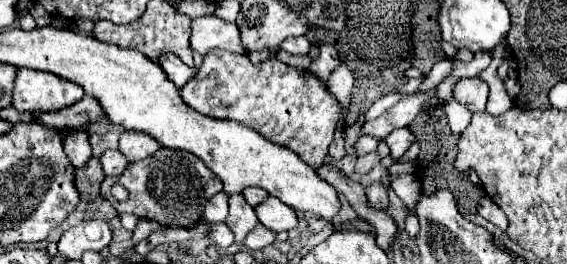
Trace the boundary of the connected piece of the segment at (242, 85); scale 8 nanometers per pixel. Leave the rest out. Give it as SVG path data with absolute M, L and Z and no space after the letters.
M220 48L204 56L202 66L180 90L180 96L200 114L242 122L260 132L266 140L288 146L314 170L324 164L326 150L334 140L340 120L336 96L310 70L282 64L276 58L254 66L246 54L232 54Z

